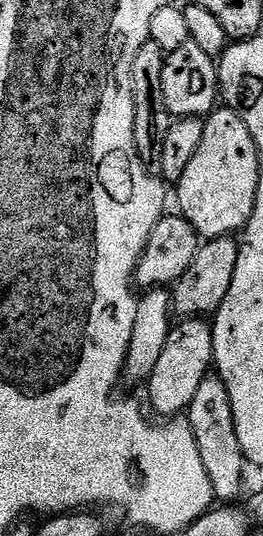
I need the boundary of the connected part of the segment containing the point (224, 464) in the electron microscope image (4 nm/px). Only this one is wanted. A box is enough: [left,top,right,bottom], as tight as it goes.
[186,373,246,505]

